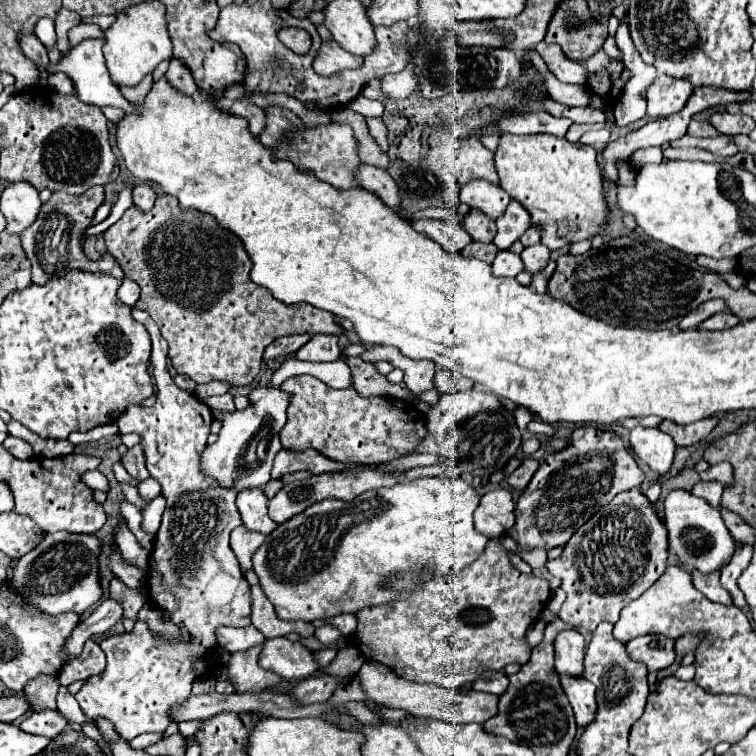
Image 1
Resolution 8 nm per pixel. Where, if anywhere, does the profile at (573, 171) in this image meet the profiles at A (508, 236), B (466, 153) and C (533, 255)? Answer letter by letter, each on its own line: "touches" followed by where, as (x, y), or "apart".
A: touches (524, 207)
B: touches (496, 169)
C: touches (545, 245)

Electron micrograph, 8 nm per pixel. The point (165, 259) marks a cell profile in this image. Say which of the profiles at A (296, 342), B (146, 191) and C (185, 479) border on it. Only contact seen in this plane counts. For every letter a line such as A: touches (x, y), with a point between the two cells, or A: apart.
A: touches (281, 337)
B: touches (143, 209)
C: touches (158, 329)

